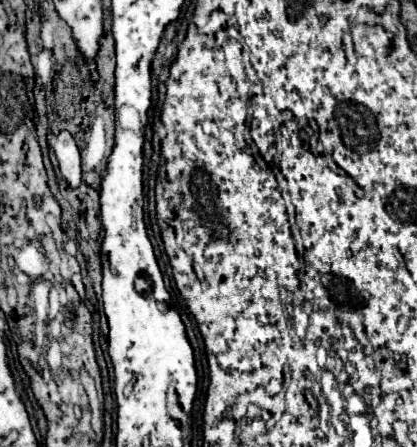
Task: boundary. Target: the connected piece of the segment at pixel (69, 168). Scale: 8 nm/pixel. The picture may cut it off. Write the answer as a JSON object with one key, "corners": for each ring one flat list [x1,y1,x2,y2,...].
{"corners":[[61,131,57,135,57,143,53,149,59,161,59,171,63,179,69,183,71,189,79,187,81,185,81,157,79,157,79,147,75,145,71,133]]}

